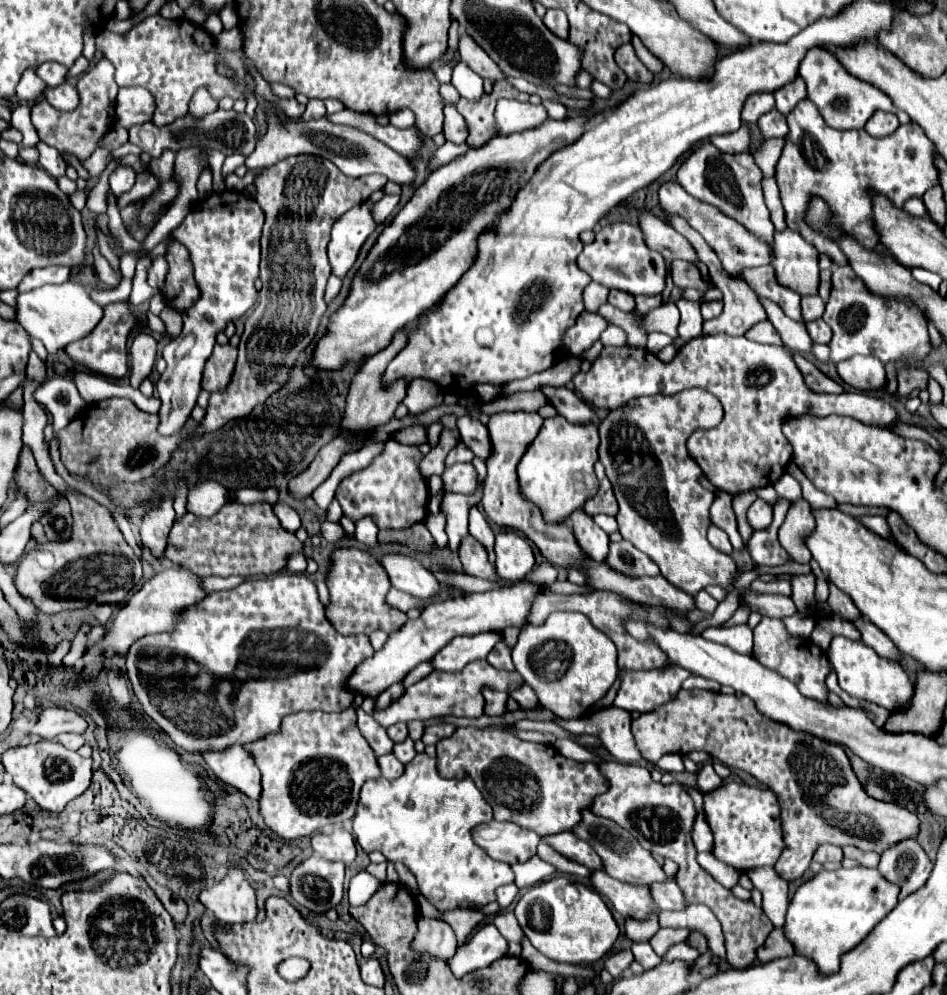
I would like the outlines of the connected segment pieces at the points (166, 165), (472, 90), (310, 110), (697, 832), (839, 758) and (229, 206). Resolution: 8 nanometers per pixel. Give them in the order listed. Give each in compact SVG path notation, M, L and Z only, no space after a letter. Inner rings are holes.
M164 150L164 154L160 158L152 158L148 164L148 172L154 174L158 180L168 180L168 176L172 176L174 170L174 150Z
M466 62L456 64L454 74L452 74L452 84L460 92L460 96L464 96L468 100L478 100L484 92L482 78Z
M310 99L306 105L306 110L300 120L312 120L321 118L326 114L324 102L320 99Z
M702 814L696 816L690 838L692 838L692 842L694 842L694 846L696 846L698 852L708 852L708 848L712 848L712 832L710 832L708 822L704 820Z
M680 690L680 696L672 704L632 720L632 736L642 760L648 764L656 764L664 754L706 750L722 764L750 772L774 790L782 808L780 816L786 842L776 870L786 880L804 874L820 844L856 846L864 852L882 854L890 846L920 834L920 820L914 812L894 802L874 800L862 790L862 784L852 776L852 766L842 746L768 720L756 712L748 696Z
M224 190L212 192L208 198L200 200L184 218L184 222L172 232L172 236L190 250L194 264L194 280L202 296L194 304L192 312L182 314L184 328L180 336L170 340L162 350L162 356L168 362L166 372L160 376L156 384L156 390L162 400L162 408L158 412L162 434L176 432L184 426L196 404L202 370L212 354L216 336L224 332L228 322L234 322L240 316L244 316L258 300L254 280L259 276L262 222L264 212L256 204L256 200L252 200L244 192Z

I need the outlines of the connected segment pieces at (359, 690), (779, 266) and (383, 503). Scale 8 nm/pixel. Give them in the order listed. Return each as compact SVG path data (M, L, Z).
M518 582L502 590L492 590L484 594L468 594L468 596L452 598L440 604L428 604L422 610L418 620L408 620L402 628L390 634L382 650L378 650L374 656L366 658L360 666L356 666L352 676L346 680L346 688L350 692L374 698L390 684L400 682L414 666L432 658L440 648L450 644L456 636L474 636L480 632L504 630L508 626L522 628L528 608L532 604L532 596L536 596L536 592L540 592L538 586L528 584L528 582Z
M786 228L784 232L774 234L772 244L772 266L776 272L776 280L798 292L800 296L816 296L818 294L818 252L812 244L808 244L798 232Z
M394 440L386 442L384 452L366 468L350 474L340 482L336 498L346 516L358 520L360 516L374 516L378 528L408 528L414 522L422 522L428 512L428 488L418 470L422 454L416 446L402 446Z

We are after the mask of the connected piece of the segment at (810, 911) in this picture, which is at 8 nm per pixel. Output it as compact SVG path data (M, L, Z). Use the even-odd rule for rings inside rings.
M876 868L822 870L806 880L790 900L782 926L784 936L792 942L796 954L818 966L822 976L834 974L840 968L840 956L856 948L896 908L898 892L900 888L888 884Z

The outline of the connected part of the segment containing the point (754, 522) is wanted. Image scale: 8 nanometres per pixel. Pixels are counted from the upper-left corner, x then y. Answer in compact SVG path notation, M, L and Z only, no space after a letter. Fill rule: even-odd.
M758 498L748 510L748 522L750 522L750 526L754 530L768 528L768 524L772 522L772 504L768 504L766 500Z

